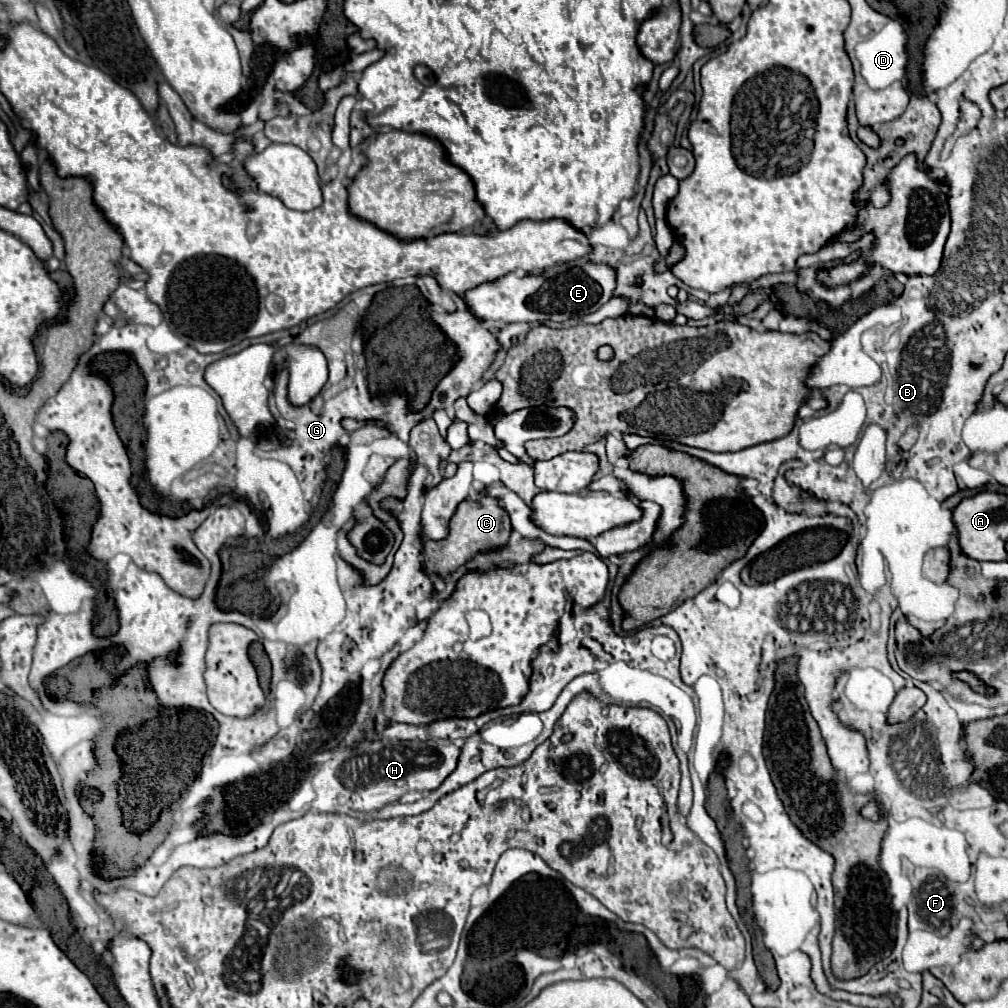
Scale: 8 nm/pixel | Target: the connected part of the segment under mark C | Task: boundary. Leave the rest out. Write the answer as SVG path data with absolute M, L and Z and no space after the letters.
M482 494L478 502L472 502L470 498L462 500L450 520L450 532L444 540L426 540L424 550L422 550L422 564L428 574L438 574L446 576L454 572L458 566L462 566L466 560L470 560L476 552L486 550L486 548L496 548L504 546L510 538L512 526L510 526L510 516L508 512L500 506L498 498L492 498L488 494Z

